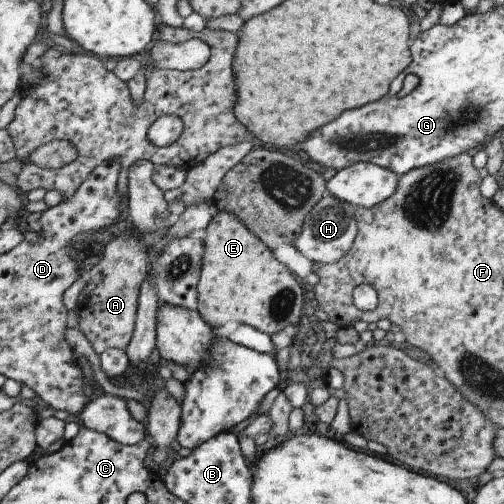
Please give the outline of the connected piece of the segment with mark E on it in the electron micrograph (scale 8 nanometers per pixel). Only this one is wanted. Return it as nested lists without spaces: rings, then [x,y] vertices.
[[[220,211],[206,230],[208,248],[199,285],[201,315],[216,329],[226,324],[250,324],[262,332],[293,332],[300,322],[304,294],[298,275],[276,259],[272,247],[252,232],[236,214]]]

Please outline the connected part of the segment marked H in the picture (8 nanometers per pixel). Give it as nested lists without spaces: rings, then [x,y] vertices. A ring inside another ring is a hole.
[[[326,194],[322,200],[318,201],[318,204],[314,205],[314,210],[304,220],[302,232],[298,235],[295,244],[298,252],[301,252],[312,262],[321,264],[338,262],[346,252],[350,252],[350,248],[356,242],[359,231],[356,209],[357,206],[349,202],[342,202],[342,200]]]

